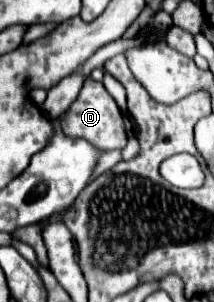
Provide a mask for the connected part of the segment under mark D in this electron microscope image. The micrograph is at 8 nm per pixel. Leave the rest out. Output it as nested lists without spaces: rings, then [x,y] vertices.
[[[90,76],[84,78],[78,98],[74,100],[74,104],[70,104],[70,108],[58,120],[60,120],[62,132],[68,138],[84,138],[100,152],[124,148],[126,144],[126,131],[121,110],[116,106],[114,98],[106,92],[106,88],[100,82],[94,82]]]

